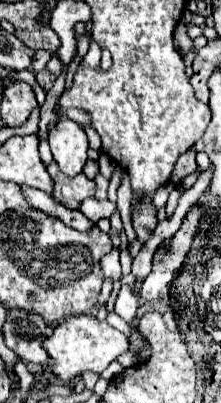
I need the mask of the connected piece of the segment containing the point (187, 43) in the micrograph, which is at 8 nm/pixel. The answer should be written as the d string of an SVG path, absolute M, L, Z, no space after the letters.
M179 22L175 30L175 46L183 56L193 50L193 38L187 34L187 26L183 22Z

